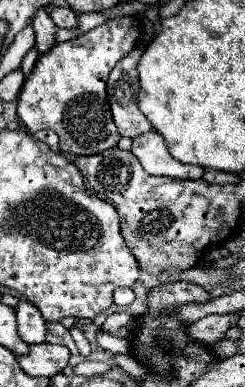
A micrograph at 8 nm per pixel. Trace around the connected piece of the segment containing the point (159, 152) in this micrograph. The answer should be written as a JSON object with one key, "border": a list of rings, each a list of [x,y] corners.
{"border":[[[156,130],[136,136],[132,140],[130,152],[134,152],[142,168],[152,176],[168,176],[176,180],[200,180],[204,174],[204,168],[174,160],[166,148],[164,138]]]}

